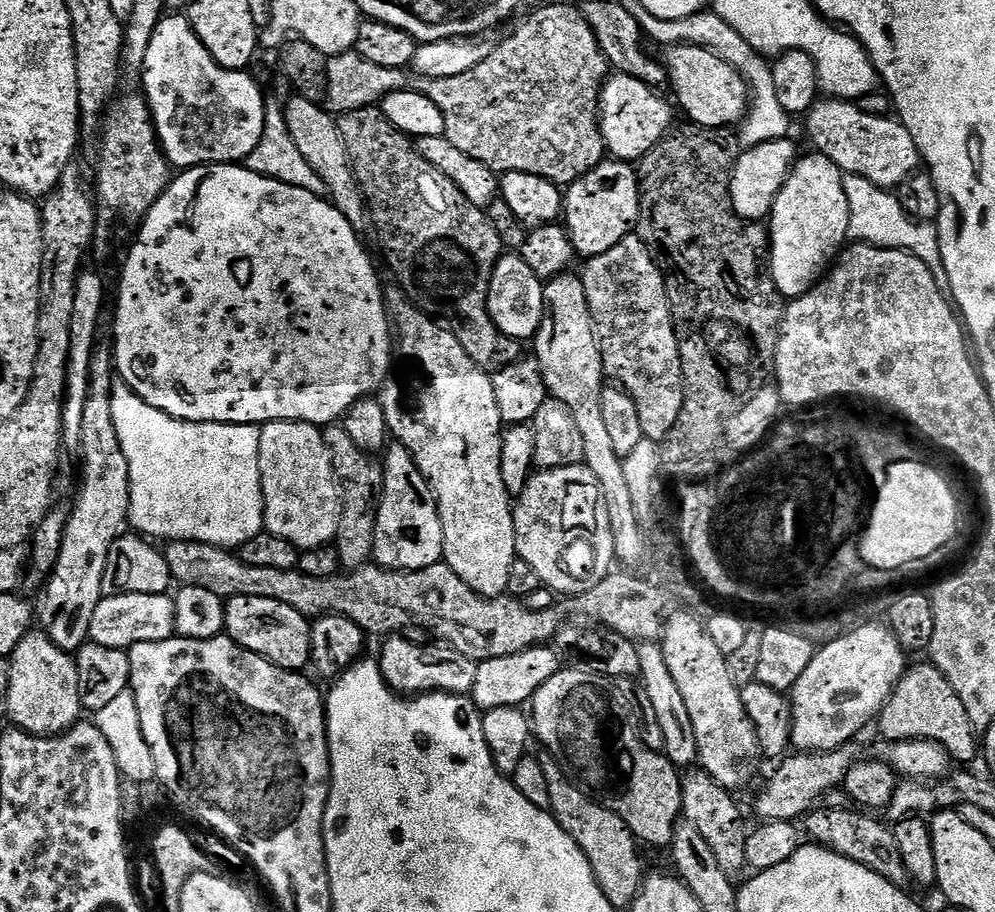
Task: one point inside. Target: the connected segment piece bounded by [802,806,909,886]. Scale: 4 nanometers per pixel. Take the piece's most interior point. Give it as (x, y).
(869, 842)

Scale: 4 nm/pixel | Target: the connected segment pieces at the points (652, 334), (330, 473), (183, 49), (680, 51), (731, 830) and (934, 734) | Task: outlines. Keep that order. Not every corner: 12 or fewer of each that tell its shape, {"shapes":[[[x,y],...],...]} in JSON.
{"shapes":[[[636,234],[591,257],[605,377],[644,439],[683,406],[665,273]],[[317,425],[260,428],[264,526],[295,548],[338,534],[340,486]],[[187,15],[158,22],[142,95],[173,169],[238,164],[263,136],[252,74]],[[693,44],[663,53],[675,103],[701,128],[747,117],[748,84]],[[703,770],[683,777],[683,819],[718,866],[749,867],[749,829],[731,791]],[[909,667],[878,717],[885,741],[933,740],[976,756],[977,729],[954,686]]]}

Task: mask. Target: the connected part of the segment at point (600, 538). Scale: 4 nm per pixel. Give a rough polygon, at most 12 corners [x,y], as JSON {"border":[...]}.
{"border":[[583,464],[537,471],[515,501],[517,557],[575,598],[617,563]]}

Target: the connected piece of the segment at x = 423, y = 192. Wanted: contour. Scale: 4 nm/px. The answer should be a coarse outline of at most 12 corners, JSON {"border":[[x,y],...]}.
{"border":[[379,107],[338,123],[384,260],[485,372],[505,247]]}

